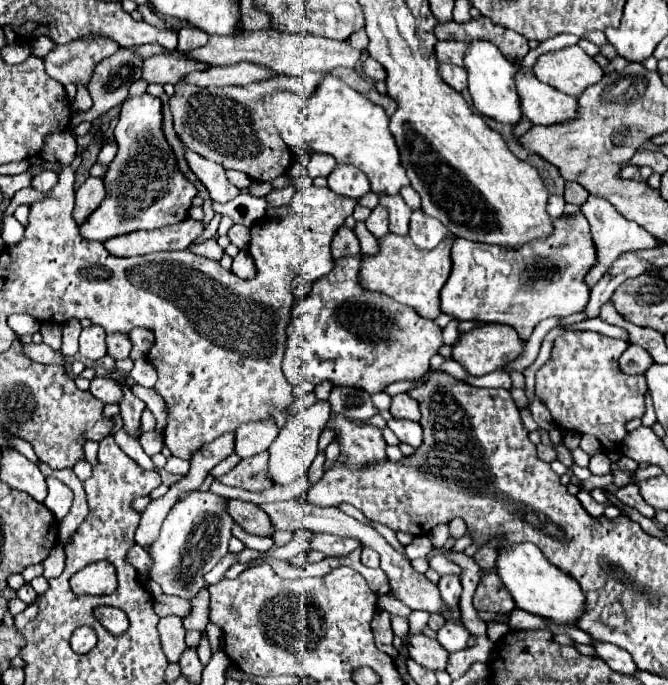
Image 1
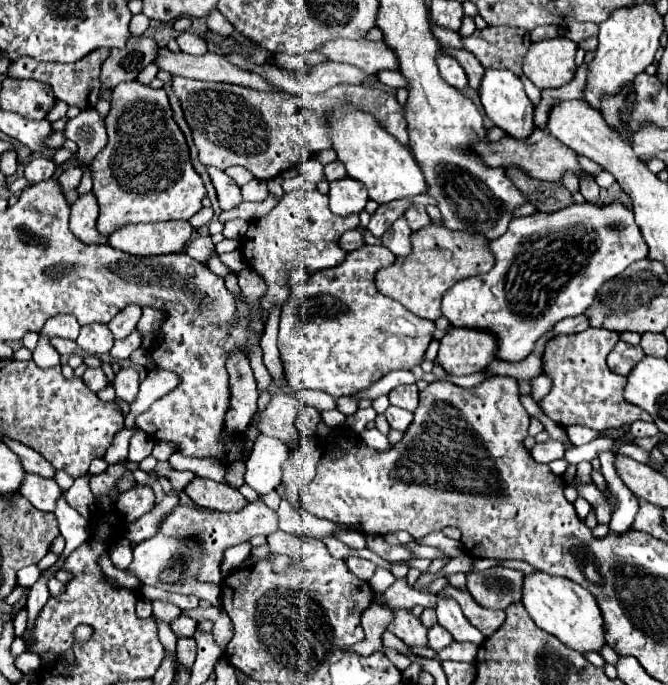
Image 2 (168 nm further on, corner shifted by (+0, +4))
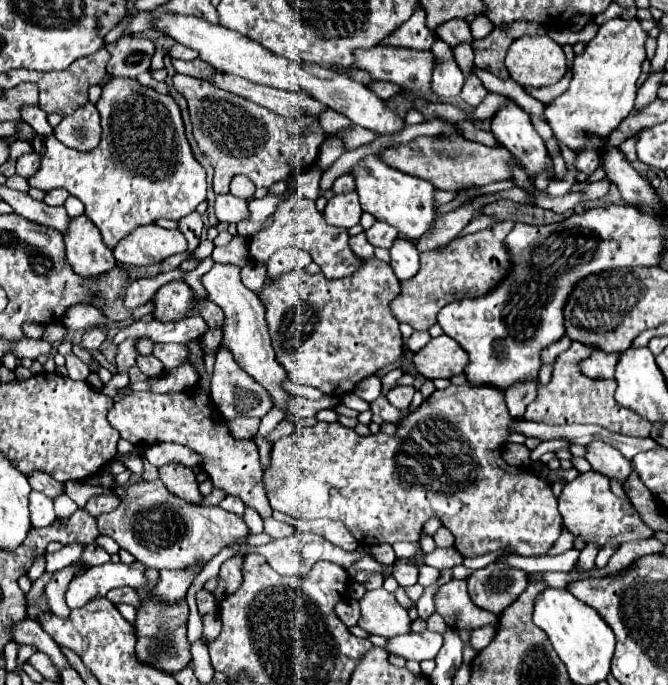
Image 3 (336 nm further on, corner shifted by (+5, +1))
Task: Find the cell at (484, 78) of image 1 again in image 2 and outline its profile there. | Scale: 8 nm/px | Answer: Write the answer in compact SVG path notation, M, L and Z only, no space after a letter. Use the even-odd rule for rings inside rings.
M487 68L481 80L479 88L479 98L485 108L485 114L493 120L495 126L505 130L509 136L515 138L525 138L527 134L533 132L533 104L527 98L521 80L511 72L511 70L499 70L499 68Z

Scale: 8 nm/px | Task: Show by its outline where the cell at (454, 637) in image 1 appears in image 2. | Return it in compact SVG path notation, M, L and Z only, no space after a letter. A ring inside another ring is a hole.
M439 624L429 628L429 648L433 650L443 650L453 642L453 636Z

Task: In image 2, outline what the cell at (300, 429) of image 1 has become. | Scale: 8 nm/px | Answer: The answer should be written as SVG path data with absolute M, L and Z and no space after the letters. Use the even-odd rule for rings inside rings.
M259 436L251 456L247 458L245 484L261 496L275 490L283 480L283 464L291 458L291 454L293 448L283 440Z

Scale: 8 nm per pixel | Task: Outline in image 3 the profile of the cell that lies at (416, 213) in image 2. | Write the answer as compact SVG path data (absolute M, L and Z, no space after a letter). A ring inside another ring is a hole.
M380 155L364 157L354 169L354 179L356 179L356 193L360 197L362 209L374 215L374 219L396 227L400 233L412 239L422 237L428 231L428 227L434 223L436 217L434 187L424 179L388 167L386 163L382 163Z

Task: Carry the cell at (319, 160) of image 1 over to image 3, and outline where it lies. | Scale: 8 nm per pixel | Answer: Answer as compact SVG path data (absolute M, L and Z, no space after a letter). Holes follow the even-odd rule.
M350 173L338 177L338 179L334 181L334 185L332 185L332 191L334 191L336 195L338 195L338 193L350 193L350 191L354 191L354 189L356 189L356 183L354 183L354 177L352 177Z

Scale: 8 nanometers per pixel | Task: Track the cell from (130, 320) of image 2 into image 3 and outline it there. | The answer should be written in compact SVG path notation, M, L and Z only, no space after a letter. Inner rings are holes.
M174 269L174 271L164 273L164 275L158 275L158 277L142 277L142 279L136 279L136 281L130 283L130 287L126 291L124 305L132 311L132 309L144 305L146 301L150 301L164 283L174 281L174 279L182 279L182 277L184 277L184 271Z

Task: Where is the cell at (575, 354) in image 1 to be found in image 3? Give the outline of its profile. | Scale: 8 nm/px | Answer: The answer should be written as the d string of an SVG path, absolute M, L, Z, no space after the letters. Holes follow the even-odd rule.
M572 343L570 349L560 353L554 361L554 373L548 385L538 385L536 399L528 405L524 419L540 421L548 425L564 425L564 423L596 423L614 433L632 435L632 437L648 437L652 423L636 415L634 411L622 407L614 399L616 383L606 379L588 379L578 371L578 363L590 355L590 347L582 347L582 343Z

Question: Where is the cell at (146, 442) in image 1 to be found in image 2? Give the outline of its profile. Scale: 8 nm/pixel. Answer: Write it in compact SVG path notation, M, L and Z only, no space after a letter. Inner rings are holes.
M155 442L153 456L155 456L157 460L167 460L175 450L177 450L177 448L175 448L175 446L171 446L171 444L167 444L167 442Z

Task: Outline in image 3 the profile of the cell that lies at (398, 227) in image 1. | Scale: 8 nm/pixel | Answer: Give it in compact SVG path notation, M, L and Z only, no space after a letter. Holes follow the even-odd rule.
M396 239L394 241L394 247L390 249L390 257L392 257L390 267L396 273L398 281L412 279L418 273L418 269L420 269L418 251L416 251L416 247L410 241Z

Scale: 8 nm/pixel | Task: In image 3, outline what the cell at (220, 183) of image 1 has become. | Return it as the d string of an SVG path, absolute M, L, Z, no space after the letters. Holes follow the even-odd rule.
M218 195L216 197L216 203L214 203L214 209L216 209L216 217L218 221L222 223L240 223L244 219L250 219L250 209L248 209L248 203L234 197L234 195Z

